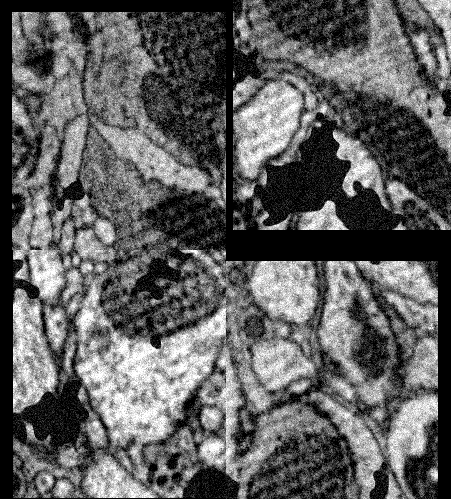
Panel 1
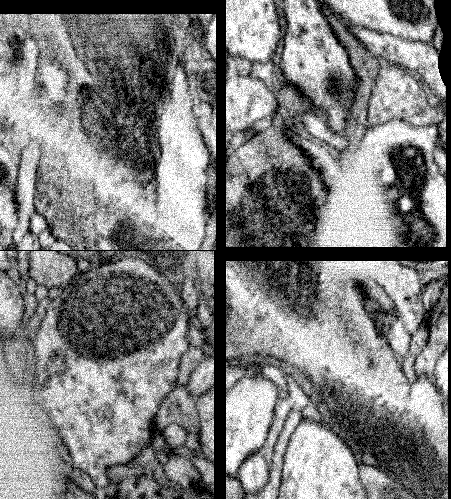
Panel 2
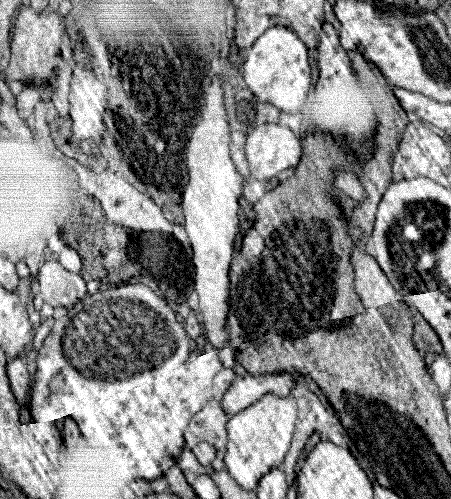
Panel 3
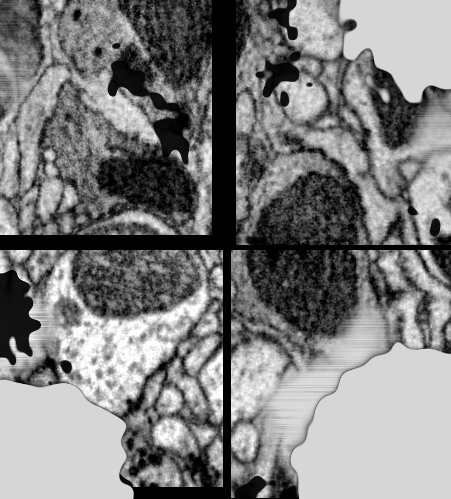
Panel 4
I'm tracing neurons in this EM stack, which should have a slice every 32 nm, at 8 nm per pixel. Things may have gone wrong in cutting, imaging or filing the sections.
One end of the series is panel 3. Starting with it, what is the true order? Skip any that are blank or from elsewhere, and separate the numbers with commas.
3, 2, 1, 4

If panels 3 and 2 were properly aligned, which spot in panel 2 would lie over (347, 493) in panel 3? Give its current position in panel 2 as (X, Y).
(330, 474)

